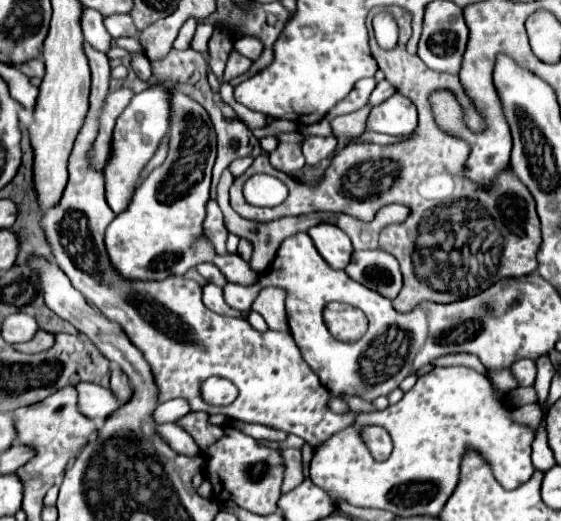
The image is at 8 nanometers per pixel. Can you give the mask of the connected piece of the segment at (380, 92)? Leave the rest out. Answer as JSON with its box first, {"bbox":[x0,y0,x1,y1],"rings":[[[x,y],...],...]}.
{"bbox":[370,80,396,106],"rings":[[[382,80],[382,82],[378,82],[378,86],[374,88],[374,92],[372,92],[372,96],[370,96],[370,104],[372,104],[372,106],[382,104],[382,102],[388,100],[394,92],[396,92],[396,88],[392,88],[392,84],[388,84],[388,80]]]}

